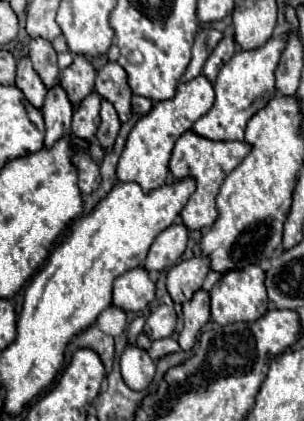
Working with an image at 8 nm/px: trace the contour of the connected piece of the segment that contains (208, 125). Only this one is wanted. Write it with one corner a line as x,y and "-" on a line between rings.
288,32
270,38
260,48
238,50
232,56
232,60
222,66
214,82
214,90
216,90
214,106
192,126
192,130
210,140
244,140
244,130
248,120
276,96
274,72
280,62
280,54
286,48
286,42
288,42

